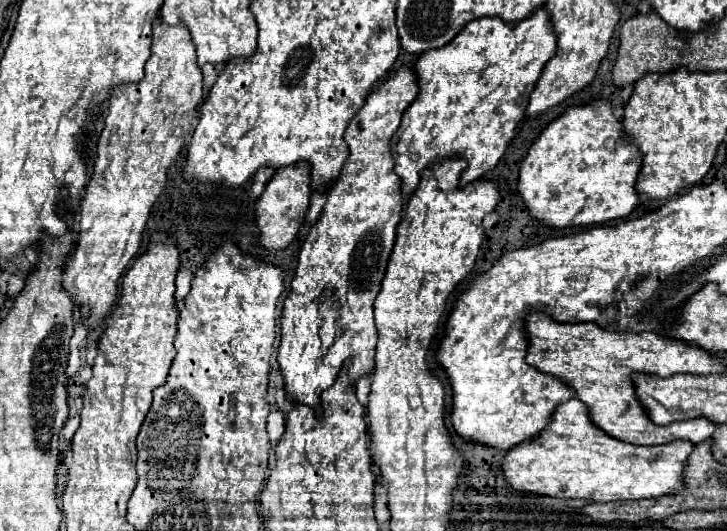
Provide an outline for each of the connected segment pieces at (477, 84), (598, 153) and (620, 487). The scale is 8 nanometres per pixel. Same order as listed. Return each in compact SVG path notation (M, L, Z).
M541 8L537 16L529 16L525 24L501 24L497 18L471 20L449 44L425 52L415 64L419 94L413 104L403 112L399 130L391 140L395 172L401 178L401 196L409 200L419 186L421 172L437 160L465 160L467 168L461 172L459 186L477 182L497 166L507 144L515 136L515 128L525 116L529 92L541 76L545 62L555 54L555 32L549 22L547 10Z
M593 102L587 106L569 108L563 116L551 122L541 136L529 148L519 170L517 190L531 218L543 222L551 228L571 228L571 226L595 226L611 220L621 220L631 214L637 206L635 178L641 168L641 154L635 146L623 142L621 122L613 116L609 102Z
M569 400L557 406L549 426L537 436L513 446L503 462L507 482L521 492L583 498L591 502L623 502L637 498L659 498L685 490L683 470L693 444L675 440L661 446L633 446L621 442L601 428L589 416L581 400Z

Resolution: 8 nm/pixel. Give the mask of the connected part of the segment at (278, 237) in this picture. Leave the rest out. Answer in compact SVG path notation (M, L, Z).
M301 162L293 166L285 166L275 172L271 182L265 186L265 192L257 200L255 206L255 222L261 232L259 244L267 250L283 250L287 248L293 238L297 236L307 208L309 208L309 198L311 198L311 188L309 188L309 178L311 178L311 166Z

